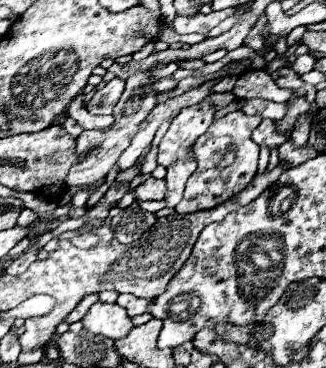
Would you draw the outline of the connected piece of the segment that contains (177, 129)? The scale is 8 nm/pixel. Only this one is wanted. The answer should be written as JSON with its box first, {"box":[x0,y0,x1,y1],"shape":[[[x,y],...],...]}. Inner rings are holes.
{"box":[158,104,214,166],"shape":[[[200,104],[184,108],[170,124],[166,136],[160,142],[158,164],[170,166],[176,160],[188,156],[194,142],[208,130],[214,120],[214,110],[202,110]]]}

